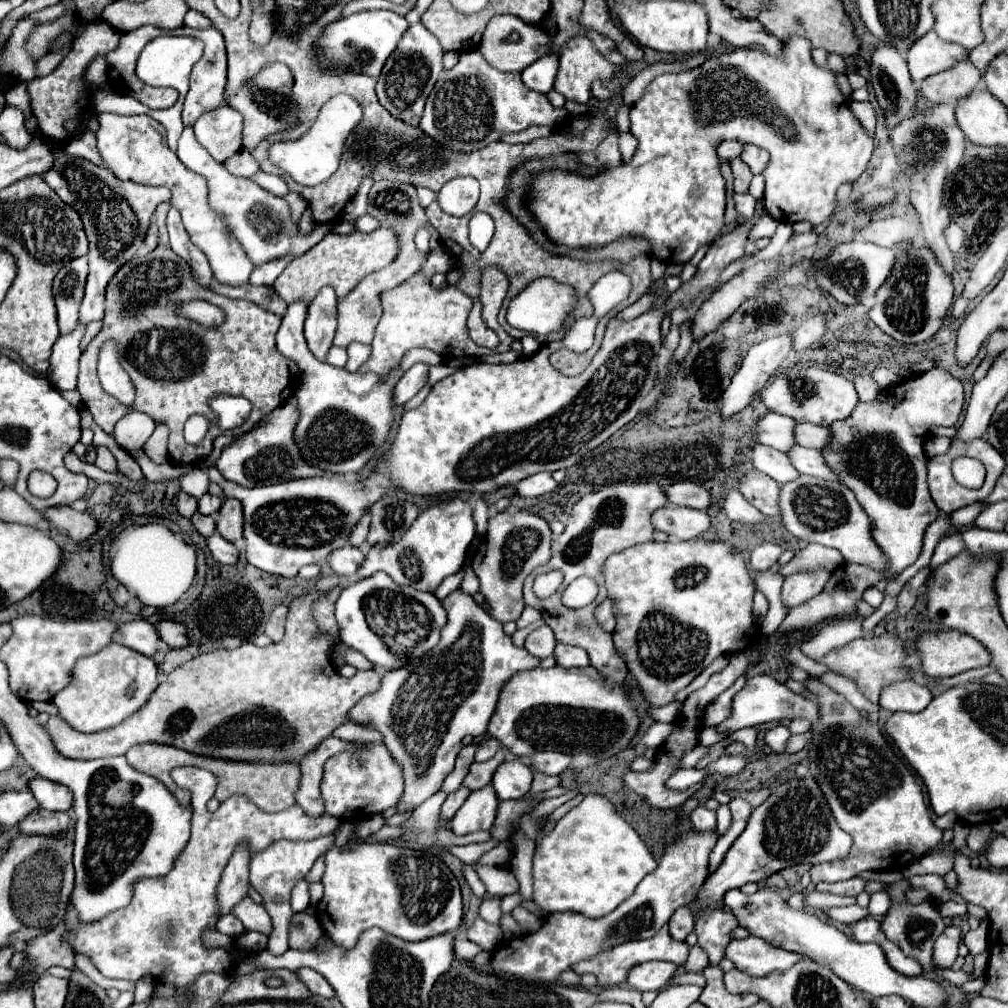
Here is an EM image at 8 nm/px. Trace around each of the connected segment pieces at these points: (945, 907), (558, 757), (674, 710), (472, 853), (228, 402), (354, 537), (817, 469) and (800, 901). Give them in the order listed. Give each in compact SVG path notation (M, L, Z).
M947 901L941 906L941 916L943 918L954 918L963 916L967 913L967 904L965 903L957 903L955 901Z
M547 751L547 753L537 753L537 755L533 755L527 763L529 763L531 769L541 771L541 773L545 773L545 775L559 775L559 773L563 773L563 771L569 767L571 755Z
M673 701L665 707L655 707L651 709L651 715L655 717L655 721L663 721L663 723L671 723L677 719L677 715L681 713L683 709L683 701Z
M491 837L487 843L473 843L473 845L467 845L467 847L451 847L449 851L453 853L453 855L457 855L463 863L469 863L469 865L473 865L483 853L487 853L489 849L493 849L493 847L497 847L501 841L499 839L495 839L495 837Z
M215 395L209 401L211 409L219 415L221 429L235 429L243 425L253 407L245 397L233 397L233 395Z
M369 513L361 519L361 523L357 523L357 527L353 529L353 533L351 533L351 545L355 545L355 547L361 547L363 543L365 543L365 539L367 539L367 531L369 531L369 521L371 521L371 517L369 517Z
M793 447L793 451L787 453L789 459L793 459L793 467L797 467L803 475L815 475L827 481L839 481L839 477L833 473L833 469L825 463L821 451L813 451L807 447Z
M809 885L805 891L801 891L801 893L793 893L789 899L787 899L787 903L791 905L793 909L803 909L805 907L805 897L809 895L813 891L813 885Z

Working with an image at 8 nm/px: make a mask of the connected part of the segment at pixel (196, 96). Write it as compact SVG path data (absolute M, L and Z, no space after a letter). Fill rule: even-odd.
M179 27L169 31L171 35L187 35L187 37L197 37L205 43L205 55L195 63L191 71L191 87L185 97L185 107L183 107L183 123L193 125L203 113L217 109L223 103L223 91L227 83L227 55L225 55L225 41L223 35L215 29L189 29L189 27Z

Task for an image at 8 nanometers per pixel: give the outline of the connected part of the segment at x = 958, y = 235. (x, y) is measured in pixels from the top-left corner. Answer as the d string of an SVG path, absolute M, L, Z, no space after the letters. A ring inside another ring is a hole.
M951 223L945 235L947 235L947 243L949 243L951 251L953 251L953 253L957 253L957 251L963 247L963 239L965 239L963 229L961 229L957 223Z

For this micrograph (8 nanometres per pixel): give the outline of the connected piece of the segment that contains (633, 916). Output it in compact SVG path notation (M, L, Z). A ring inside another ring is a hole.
M689 831L673 839L657 859L657 869L649 873L617 909L599 919L579 915L575 911L565 913L547 913L537 931L503 939L493 955L491 969L493 975L505 975L513 979L555 983L563 971L569 971L575 963L593 959L601 951L617 947L625 941L649 939L653 937L677 911L679 907L693 903L701 883L709 875L709 853L717 843L717 831Z

